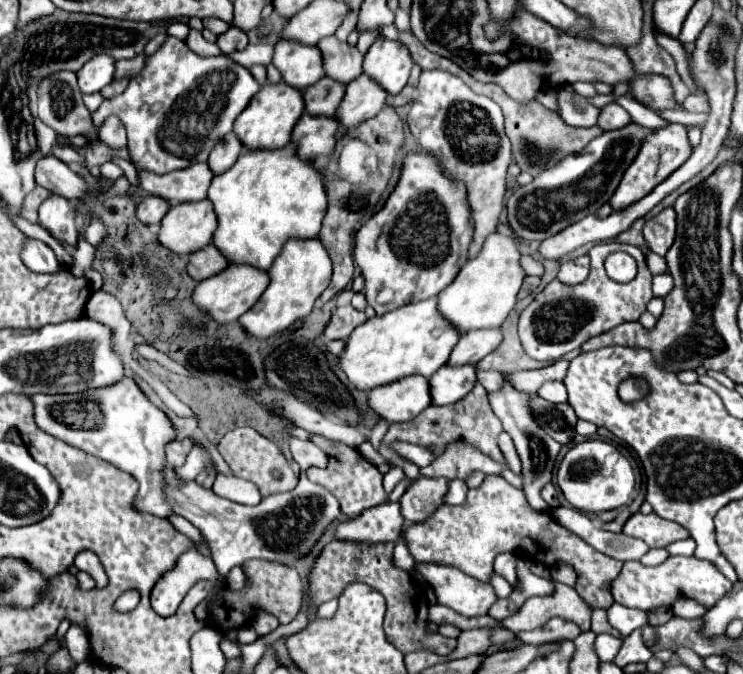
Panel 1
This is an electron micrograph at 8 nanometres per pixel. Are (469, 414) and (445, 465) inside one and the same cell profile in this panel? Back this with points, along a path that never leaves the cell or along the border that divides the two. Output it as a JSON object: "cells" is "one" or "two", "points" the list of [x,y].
{"cells":"two","points":[[440,451],[447,447],[448,442],[464,439],[493,458]]}

